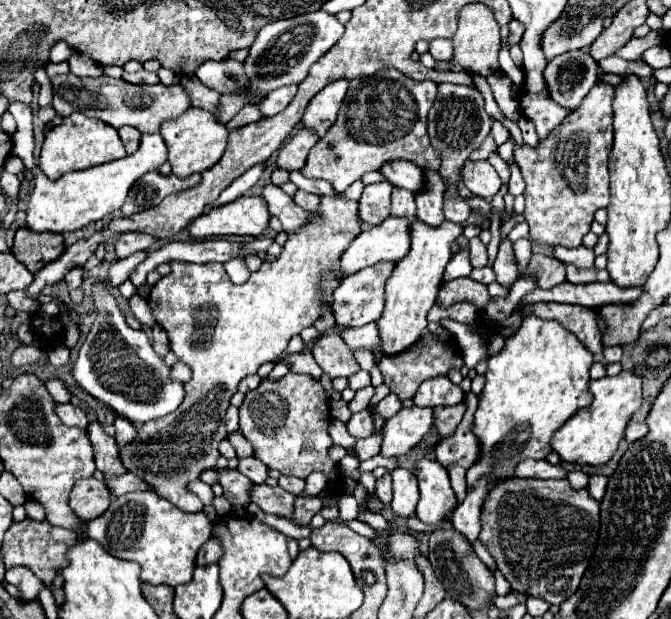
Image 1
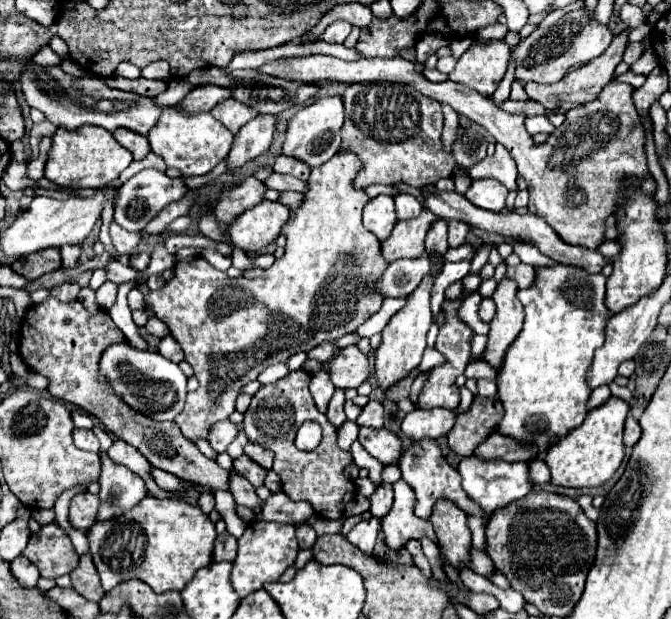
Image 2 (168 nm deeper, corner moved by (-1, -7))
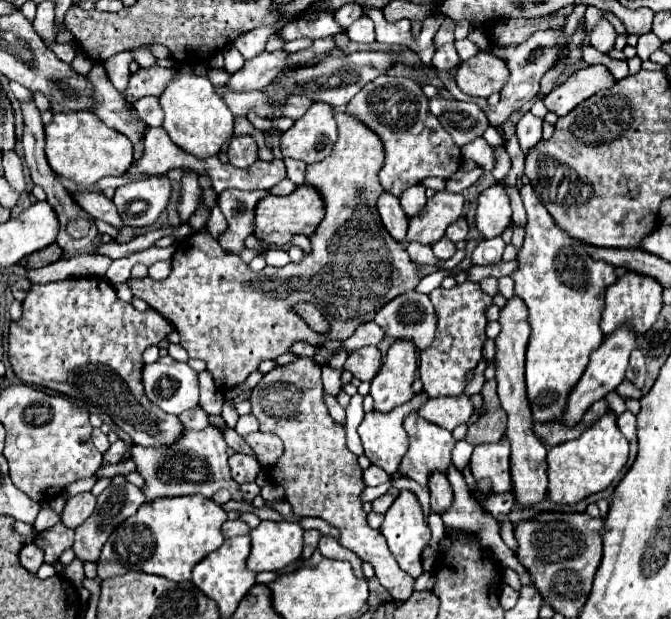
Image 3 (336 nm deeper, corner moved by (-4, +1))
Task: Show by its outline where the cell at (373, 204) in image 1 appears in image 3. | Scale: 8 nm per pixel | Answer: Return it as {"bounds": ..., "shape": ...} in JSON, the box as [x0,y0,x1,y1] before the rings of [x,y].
{"bounds":[377,192,409,242],"shape":[[[385,192],[381,194],[379,202],[377,202],[377,210],[379,210],[379,216],[383,220],[383,226],[387,228],[387,232],[397,240],[397,242],[403,242],[405,240],[405,234],[407,234],[407,224],[409,224],[409,218],[407,214],[403,212],[401,204],[399,204],[399,198]]]}

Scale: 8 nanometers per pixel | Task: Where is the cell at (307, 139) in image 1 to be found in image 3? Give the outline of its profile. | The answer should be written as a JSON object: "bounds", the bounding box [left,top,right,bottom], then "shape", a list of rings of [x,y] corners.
{"bounds":[283,158,305,186],"shape":[[[283,158],[283,162],[287,168],[287,178],[297,186],[303,184],[305,182],[305,162],[297,162],[293,158]]]}

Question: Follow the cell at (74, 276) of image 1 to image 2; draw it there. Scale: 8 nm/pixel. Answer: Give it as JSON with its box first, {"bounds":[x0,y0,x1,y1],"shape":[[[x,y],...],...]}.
{"bounds":[62,246,80,268],"shape":[[[62,246],[62,266],[64,268],[74,268],[78,264],[80,256],[80,246]]]}

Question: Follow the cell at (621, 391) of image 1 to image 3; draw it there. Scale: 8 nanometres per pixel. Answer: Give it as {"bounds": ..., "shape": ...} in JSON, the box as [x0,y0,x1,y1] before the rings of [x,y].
{"bounds":[547,412,629,504],"shape":[[[609,412],[605,418],[599,418],[587,432],[583,432],[577,440],[569,440],[553,446],[547,452],[547,496],[557,504],[577,504],[583,498],[605,490],[613,478],[627,464],[629,442],[619,432],[615,424],[615,414]]]}

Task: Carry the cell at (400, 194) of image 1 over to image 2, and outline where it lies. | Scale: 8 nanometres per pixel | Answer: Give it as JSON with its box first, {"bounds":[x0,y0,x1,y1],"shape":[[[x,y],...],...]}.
{"bounds":[394,194,422,220],"shape":[[[398,194],[398,196],[394,196],[394,200],[396,200],[396,216],[398,216],[398,220],[416,218],[422,212],[422,204],[412,194]]]}

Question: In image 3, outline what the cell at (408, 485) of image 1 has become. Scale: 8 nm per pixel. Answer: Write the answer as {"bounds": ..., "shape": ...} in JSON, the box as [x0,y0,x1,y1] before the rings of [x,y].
{"bounds":[381,490,431,578],"shape":[[[401,490],[401,494],[397,496],[397,500],[391,504],[391,508],[385,512],[385,520],[381,524],[381,534],[387,540],[387,546],[391,550],[391,554],[395,556],[397,564],[413,578],[419,578],[421,574],[425,574],[425,568],[421,564],[421,552],[423,548],[429,544],[431,540],[431,530],[425,522],[425,514],[423,508],[417,500],[417,496],[409,490]]]}

